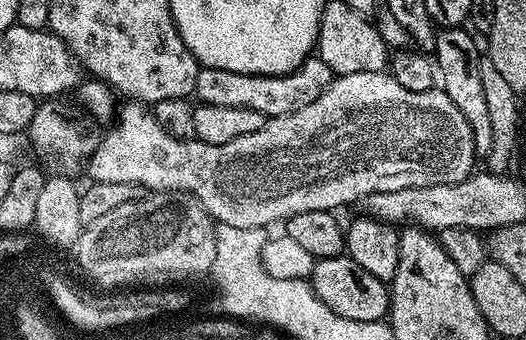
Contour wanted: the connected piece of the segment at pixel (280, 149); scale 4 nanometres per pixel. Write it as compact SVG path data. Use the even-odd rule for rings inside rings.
M389 71L357 72L337 77L328 86L328 90L324 90L324 94L320 94L320 98L316 98L316 102L308 102L308 106L300 106L300 110L296 110L292 114L271 116L264 126L260 126L260 130L256 130L256 134L244 134L240 138L232 138L232 142L223 144L205 144L196 139L181 140L162 128L161 122L154 116L153 111L148 110L147 105L141 102L126 102L123 105L123 108L121 105L117 109L116 119L113 121L114 129L106 137L103 135L99 139L97 148L85 161L84 169L86 168L87 174L90 175L89 179L100 182L136 182L150 192L191 192L205 206L215 222L228 226L265 229L266 224L274 224L277 220L278 223L284 222L289 216L304 214L304 210L324 210L325 212L338 210L341 204L350 204L353 200L354 203L361 201L362 197L373 192L404 190L429 184L464 182L476 168L472 126L468 126L468 118L464 118L464 114L460 114L460 106L456 106L456 102L452 102L452 98L448 98L448 94L437 87L427 92L404 90L404 86L400 86L400 82L396 82L396 78L391 76Z

